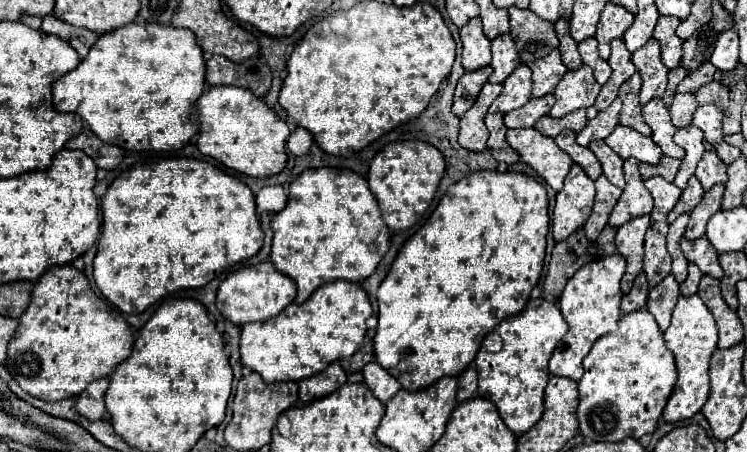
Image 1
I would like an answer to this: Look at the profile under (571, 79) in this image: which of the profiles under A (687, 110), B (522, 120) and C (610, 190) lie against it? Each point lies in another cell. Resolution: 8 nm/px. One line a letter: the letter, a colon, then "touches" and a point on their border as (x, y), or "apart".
A: apart
B: touches (553, 104)
C: apart

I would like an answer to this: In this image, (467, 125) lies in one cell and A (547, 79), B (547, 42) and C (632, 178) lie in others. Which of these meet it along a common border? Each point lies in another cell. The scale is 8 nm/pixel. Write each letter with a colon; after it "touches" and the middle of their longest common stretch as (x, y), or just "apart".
A: apart
B: apart
C: apart

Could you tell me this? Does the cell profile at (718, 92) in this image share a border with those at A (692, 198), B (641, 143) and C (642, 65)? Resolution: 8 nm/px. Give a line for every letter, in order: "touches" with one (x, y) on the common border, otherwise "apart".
A: apart
B: apart
C: apart

